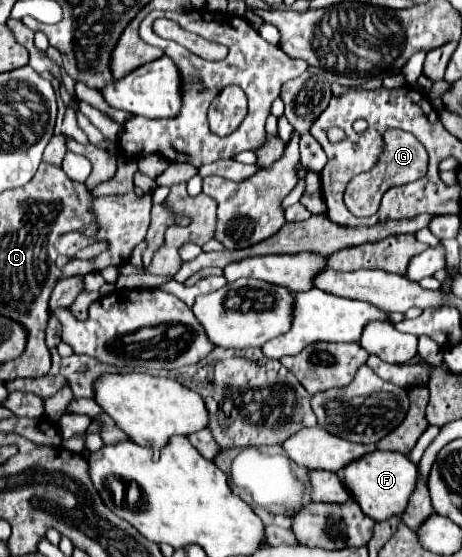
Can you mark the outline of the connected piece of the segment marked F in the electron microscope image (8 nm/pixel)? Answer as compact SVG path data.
M373 450L345 464L343 470L337 472L337 476L341 478L349 494L359 502L363 512L379 522L391 516L399 516L405 510L407 498L415 490L417 466L405 454L393 452L393 450Z

